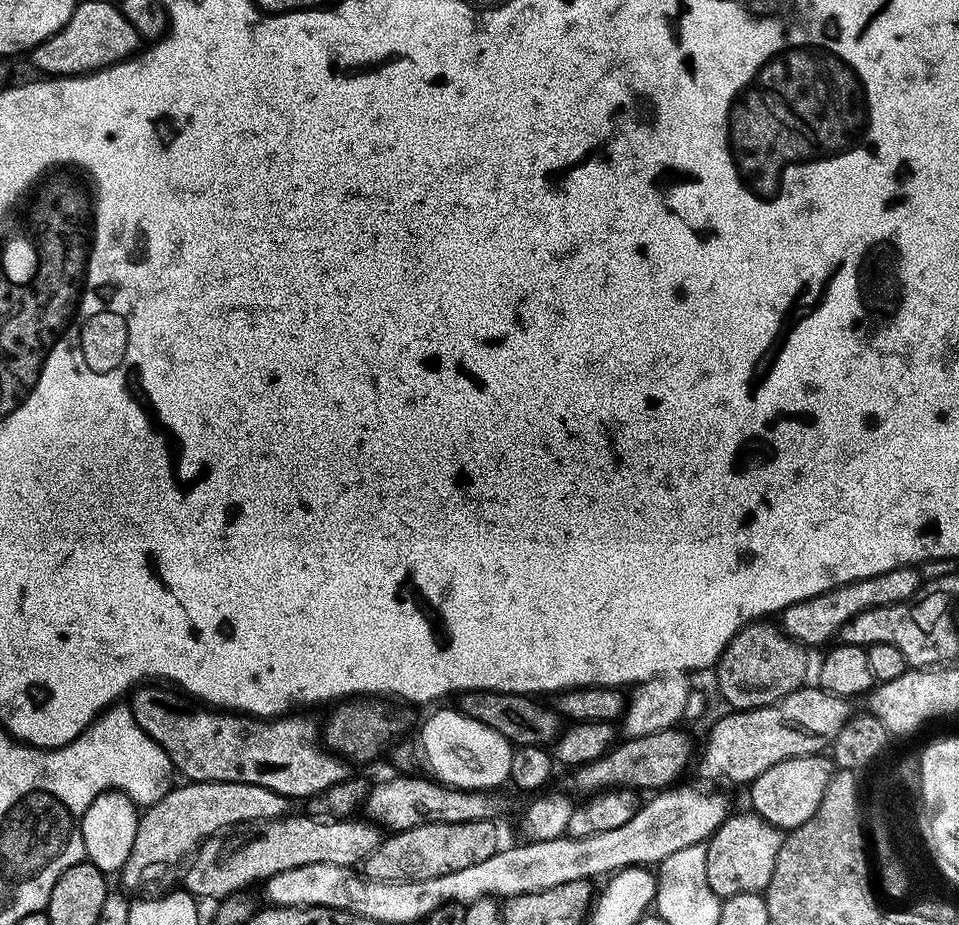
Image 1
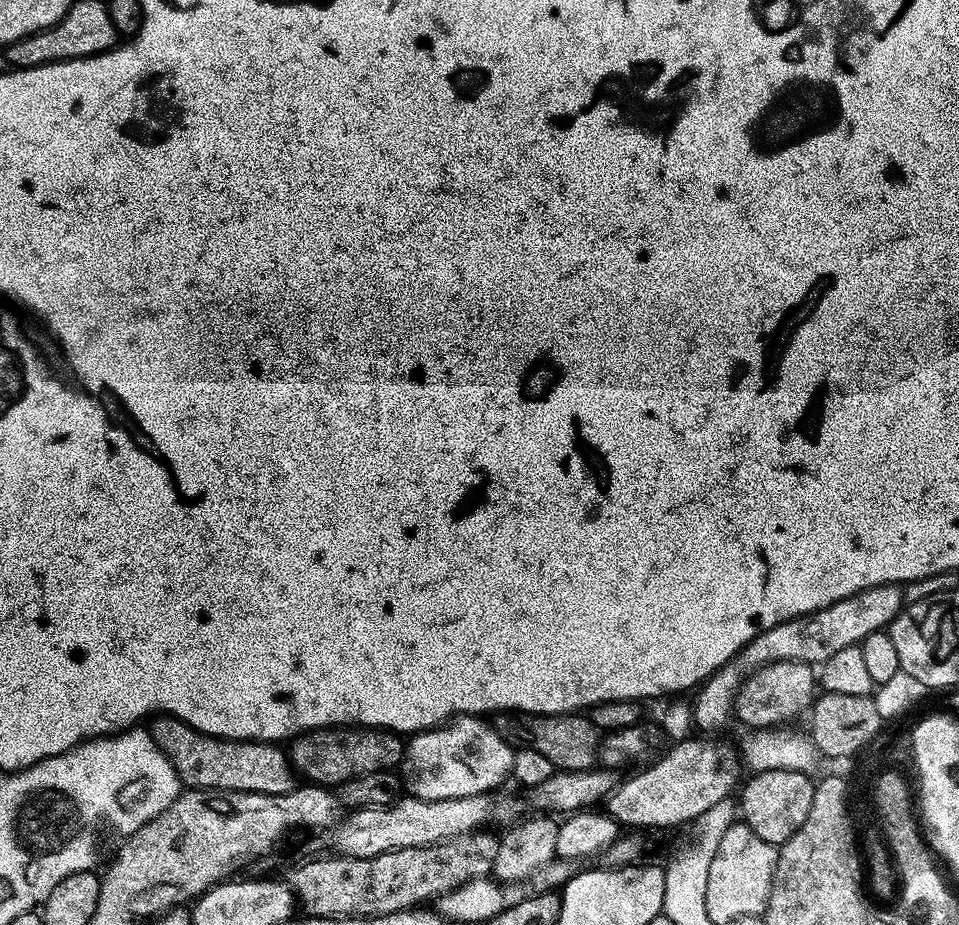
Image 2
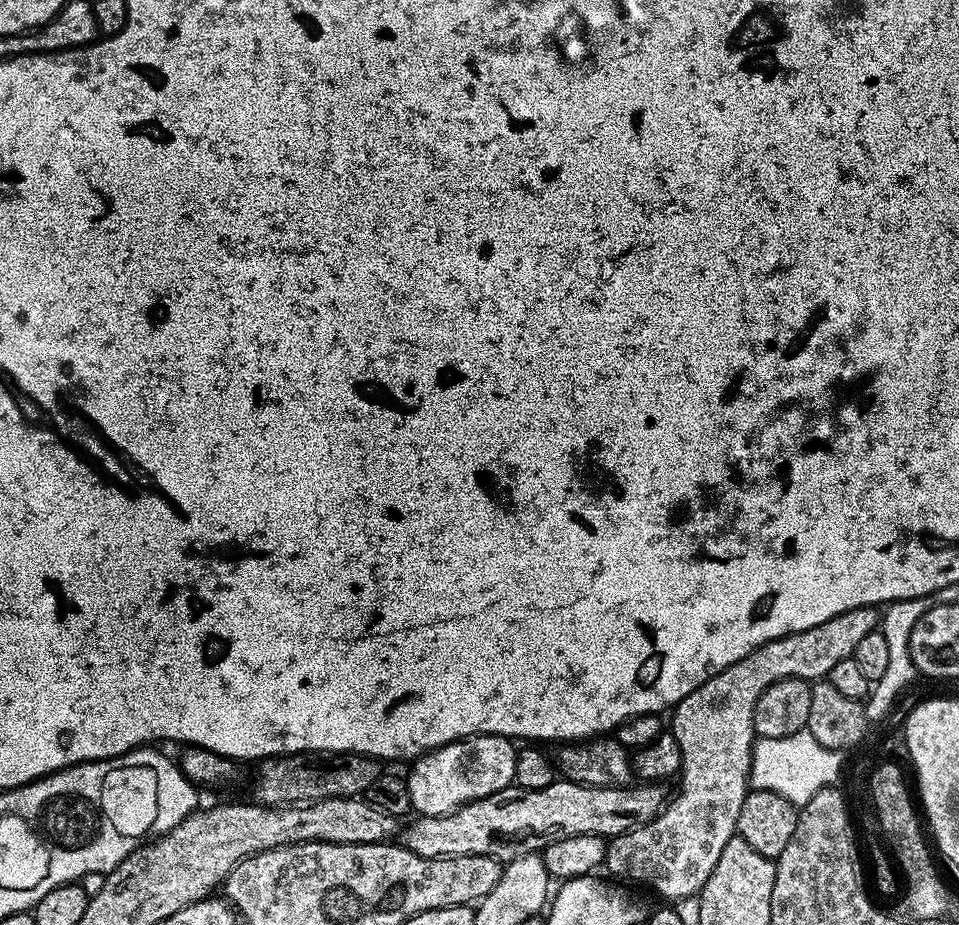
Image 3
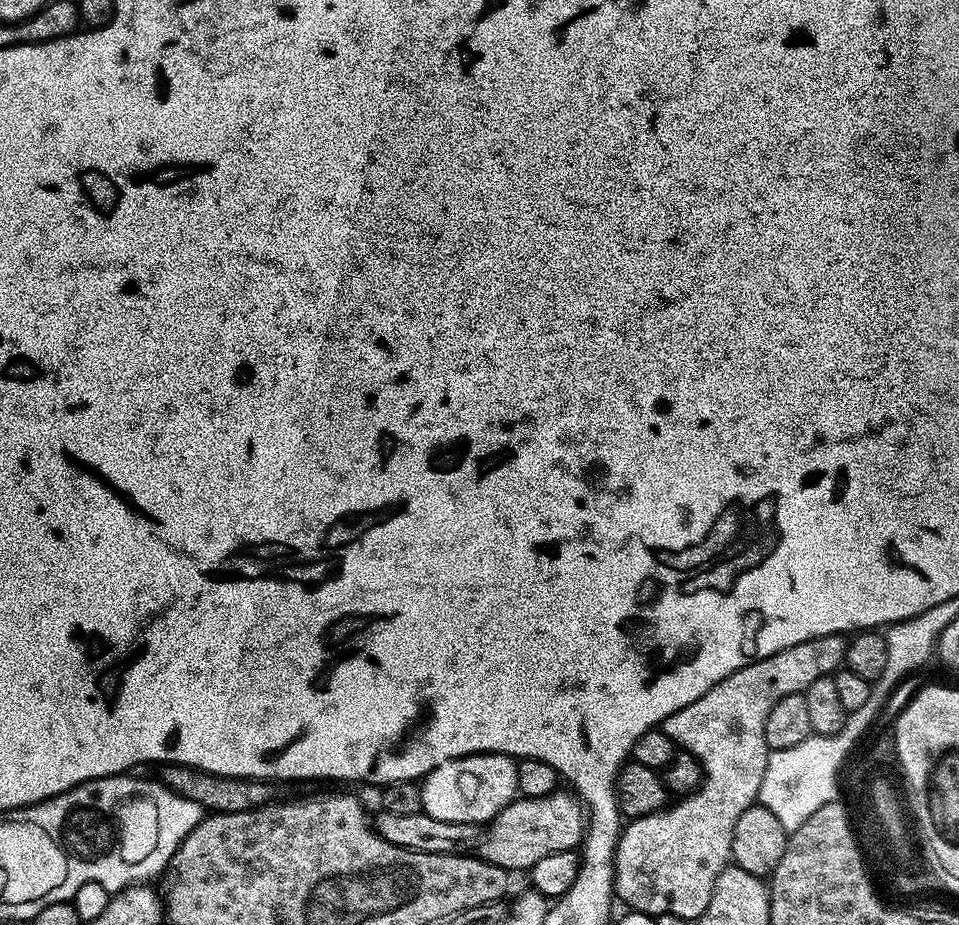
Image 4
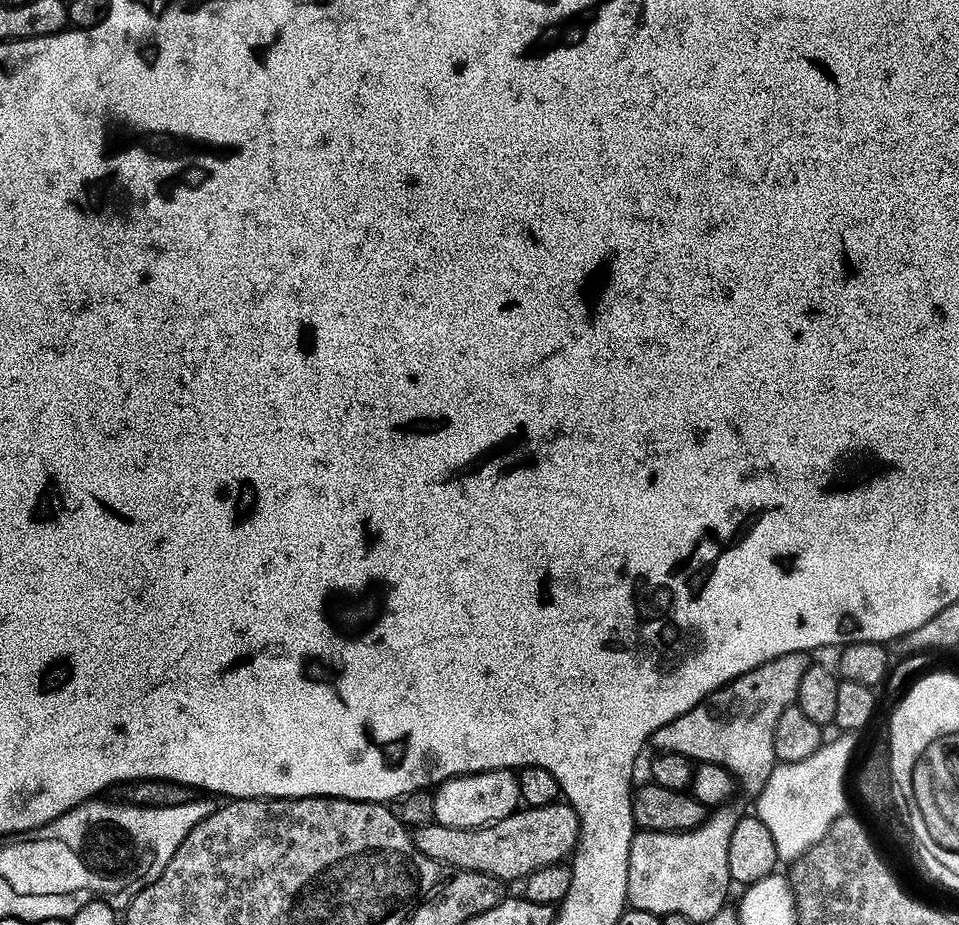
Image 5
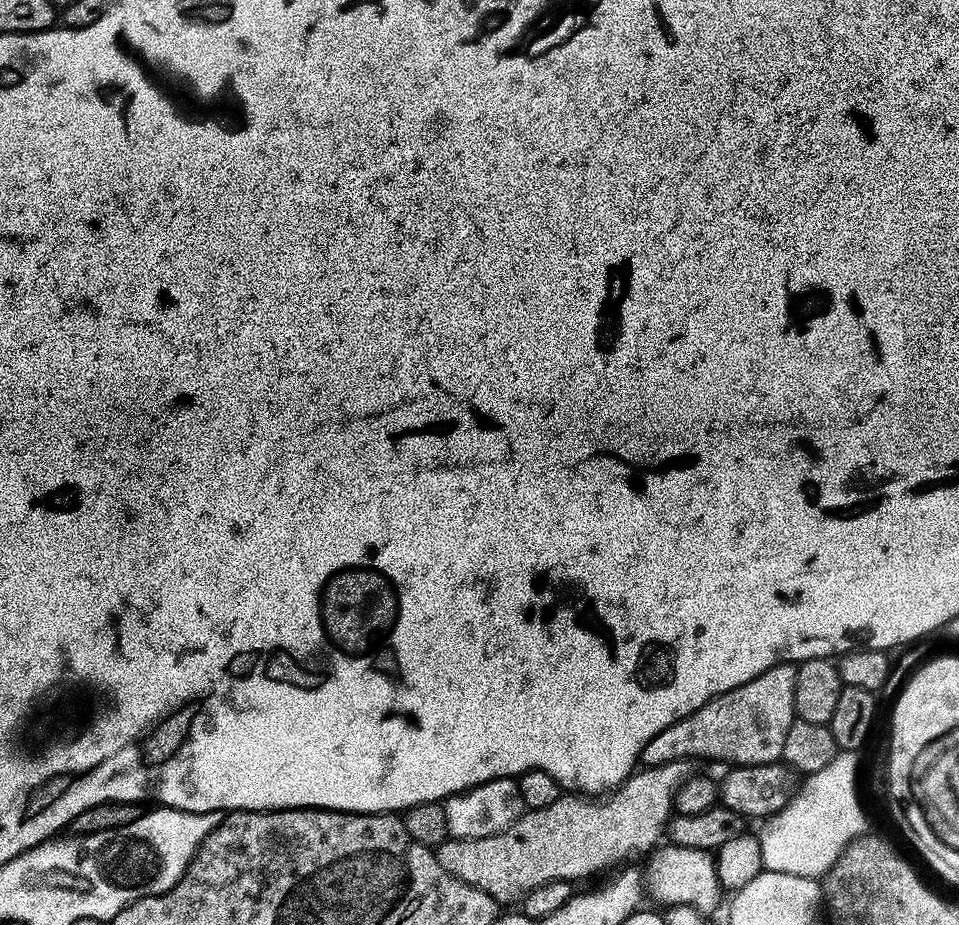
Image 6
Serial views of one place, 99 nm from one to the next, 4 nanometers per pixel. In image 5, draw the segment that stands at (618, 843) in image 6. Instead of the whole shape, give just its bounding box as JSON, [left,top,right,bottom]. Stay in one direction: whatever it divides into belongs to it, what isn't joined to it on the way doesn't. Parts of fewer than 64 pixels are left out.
[412,802,580,882]

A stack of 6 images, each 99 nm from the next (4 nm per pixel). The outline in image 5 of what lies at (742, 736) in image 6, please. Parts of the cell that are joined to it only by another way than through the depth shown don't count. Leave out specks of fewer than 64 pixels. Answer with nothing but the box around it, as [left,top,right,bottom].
[650,652,810,794]

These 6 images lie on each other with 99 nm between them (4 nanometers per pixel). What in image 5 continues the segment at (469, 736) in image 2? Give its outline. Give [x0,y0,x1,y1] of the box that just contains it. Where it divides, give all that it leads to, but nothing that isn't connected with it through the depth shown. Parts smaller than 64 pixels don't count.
[434,768,521,828]

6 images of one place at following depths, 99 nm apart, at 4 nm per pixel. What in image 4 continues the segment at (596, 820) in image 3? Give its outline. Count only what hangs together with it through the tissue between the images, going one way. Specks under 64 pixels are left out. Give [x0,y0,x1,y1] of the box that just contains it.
[478,790,586,870]

